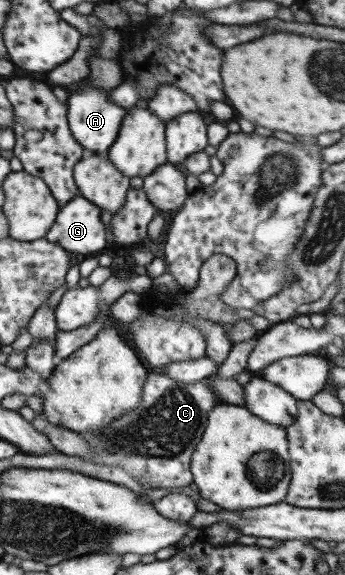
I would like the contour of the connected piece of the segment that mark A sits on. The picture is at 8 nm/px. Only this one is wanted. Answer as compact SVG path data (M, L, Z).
M85 87L66 96L66 119L71 136L84 148L85 153L108 156L109 147L114 143L126 109L110 101L110 90L99 87Z

